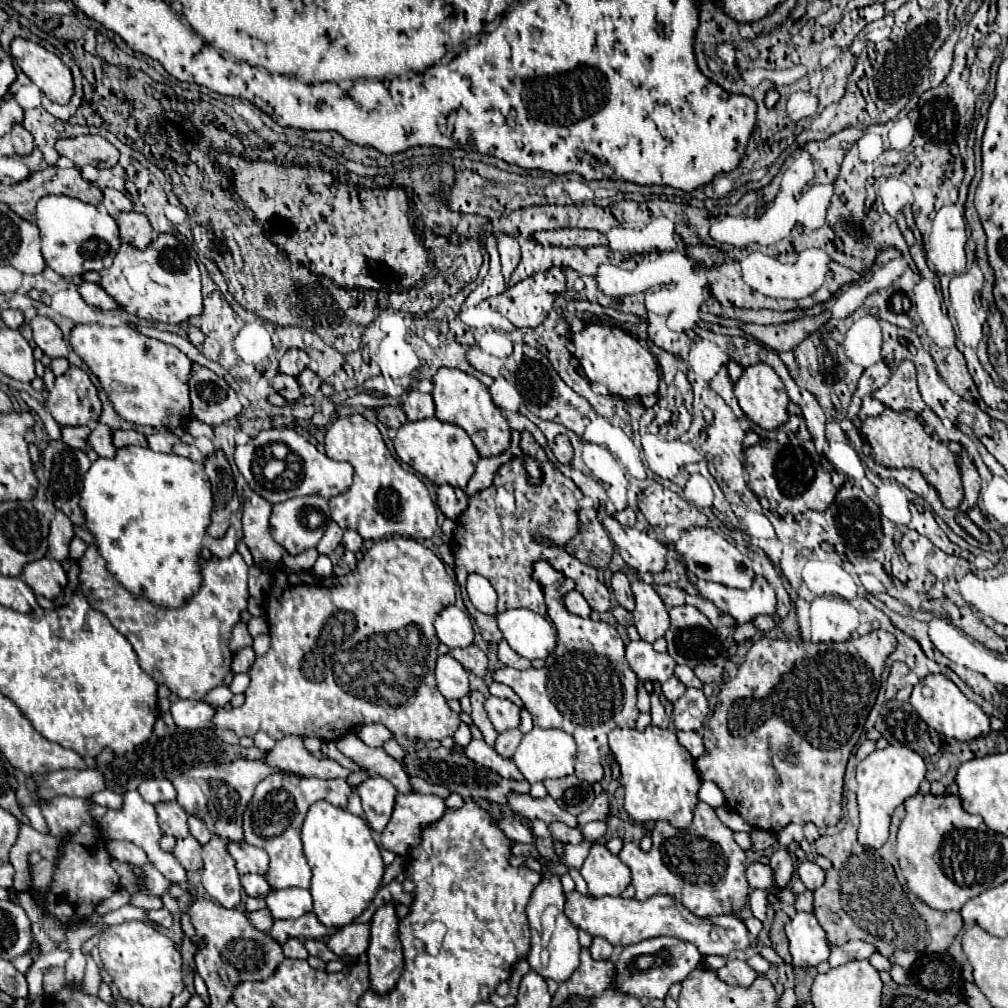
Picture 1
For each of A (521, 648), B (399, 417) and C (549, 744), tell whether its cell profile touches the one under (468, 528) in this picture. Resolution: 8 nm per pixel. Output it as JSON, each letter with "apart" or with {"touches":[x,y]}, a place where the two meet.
{"A":{"touches":[525,608]},"B":"apart","C":"apart"}

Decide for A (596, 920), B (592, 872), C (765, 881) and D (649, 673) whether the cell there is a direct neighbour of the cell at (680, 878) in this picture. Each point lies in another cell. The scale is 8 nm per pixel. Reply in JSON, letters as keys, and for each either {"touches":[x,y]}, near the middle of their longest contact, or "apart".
{"A":{"touches":[684,905]},"B":{"touches":[627,867]},"C":{"touches":[746,878]},"D":"apart"}

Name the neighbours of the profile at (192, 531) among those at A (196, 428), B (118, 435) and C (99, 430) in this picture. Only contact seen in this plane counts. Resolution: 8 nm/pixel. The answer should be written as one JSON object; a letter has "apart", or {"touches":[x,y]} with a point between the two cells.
{"A":"apart","B":{"touches":[133,444]},"C":{"touches":[108,456]}}

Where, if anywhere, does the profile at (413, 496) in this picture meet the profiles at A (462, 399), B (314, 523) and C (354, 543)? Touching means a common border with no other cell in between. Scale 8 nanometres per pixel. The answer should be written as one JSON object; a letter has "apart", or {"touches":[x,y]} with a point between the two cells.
{"A":"apart","B":{"touches":[330,510]},"C":{"touches":[355,532]}}

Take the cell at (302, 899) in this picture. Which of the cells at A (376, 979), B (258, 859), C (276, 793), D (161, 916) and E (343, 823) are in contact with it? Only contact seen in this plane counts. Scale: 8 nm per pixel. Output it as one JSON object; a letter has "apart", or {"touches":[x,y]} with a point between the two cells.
{"A":"apart","B":"apart","C":{"touches":[291,886]},"D":"apart","E":{"touches":[311,899]}}

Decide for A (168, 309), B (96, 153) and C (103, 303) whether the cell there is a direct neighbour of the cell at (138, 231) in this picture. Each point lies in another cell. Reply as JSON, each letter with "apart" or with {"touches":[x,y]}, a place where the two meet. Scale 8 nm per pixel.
{"A":{"touches":[135,246]},"B":"apart","C":"apart"}

